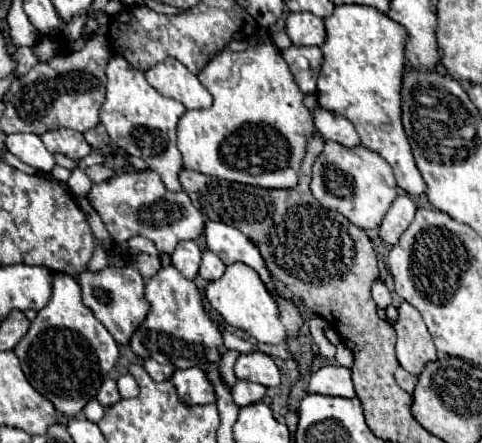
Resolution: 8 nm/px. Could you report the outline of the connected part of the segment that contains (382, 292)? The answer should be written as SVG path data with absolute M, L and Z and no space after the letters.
M379 279L379 281L375 281L375 285L373 285L371 293L373 293L373 299L375 299L377 307L385 309L385 307L391 303L391 295L389 295L389 289L385 287L385 283L383 283L381 279Z

